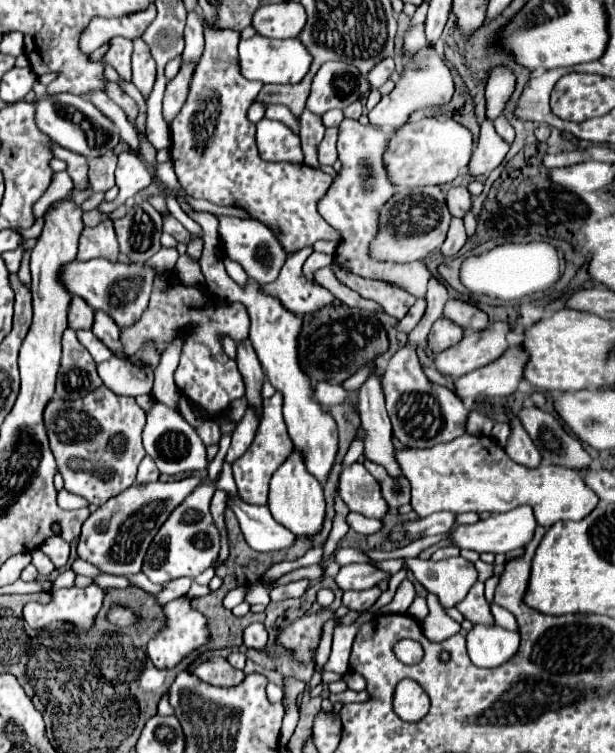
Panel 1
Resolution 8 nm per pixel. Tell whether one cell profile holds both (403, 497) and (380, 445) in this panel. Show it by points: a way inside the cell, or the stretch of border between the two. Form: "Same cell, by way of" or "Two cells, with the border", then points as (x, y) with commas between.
Two cells, with the border (367, 460), (381, 464), (383, 467), (385, 467), (387, 473), (392, 478), (404, 478)

